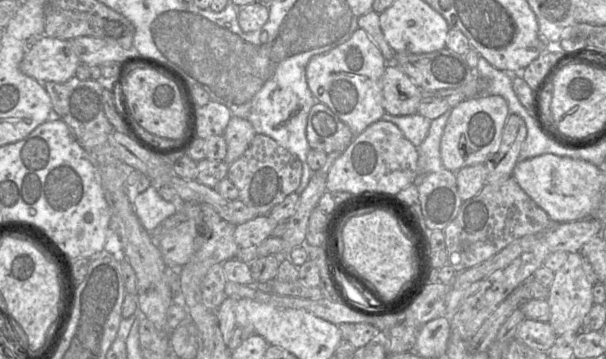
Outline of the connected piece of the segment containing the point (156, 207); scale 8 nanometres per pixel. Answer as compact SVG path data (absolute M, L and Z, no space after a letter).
M150 185L134 198L133 210L144 229L150 232L174 215L177 208L175 204L162 198L155 186Z

